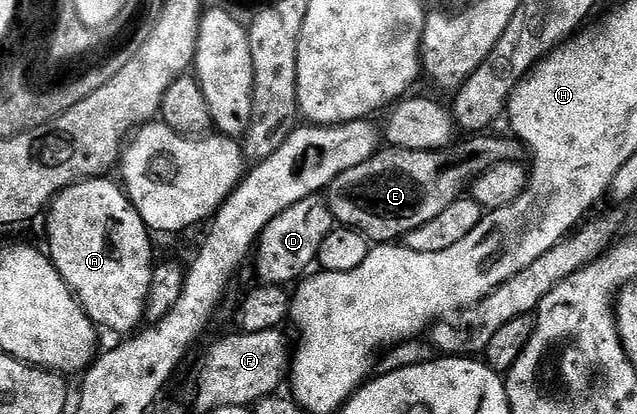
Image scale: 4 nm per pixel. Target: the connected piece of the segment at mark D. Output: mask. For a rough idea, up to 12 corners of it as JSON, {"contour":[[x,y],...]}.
{"contour":[[308,196],[255,245],[265,286],[288,286],[314,267],[335,217]]}

